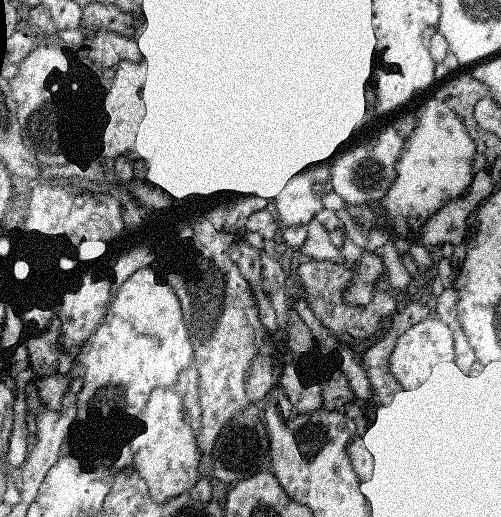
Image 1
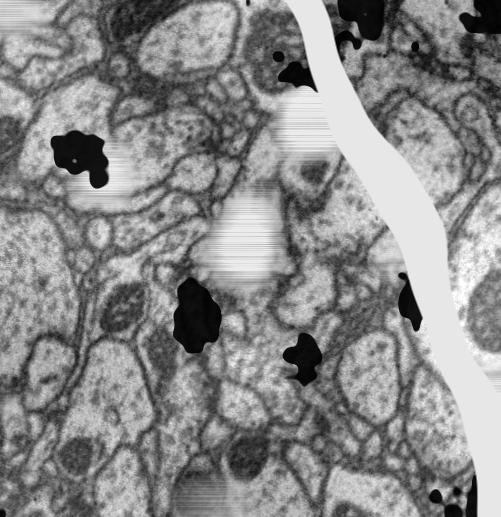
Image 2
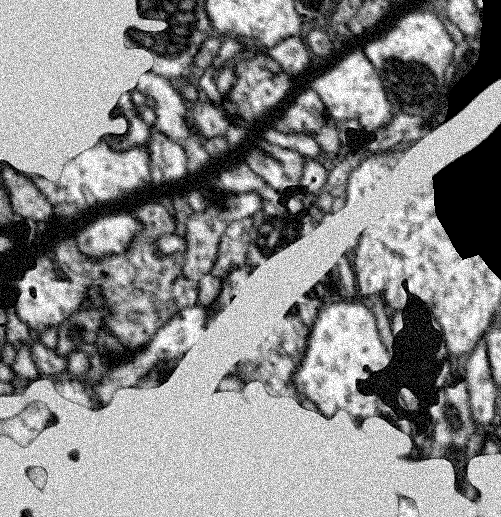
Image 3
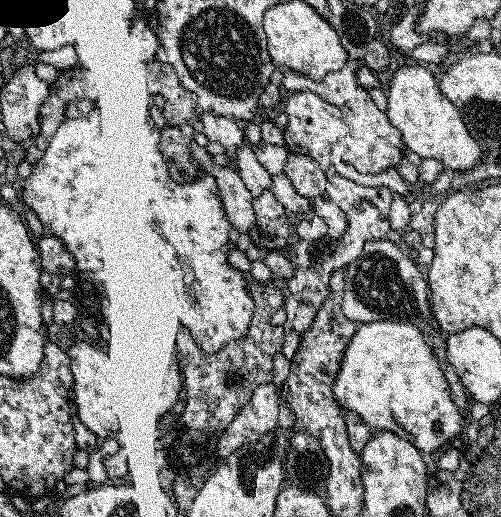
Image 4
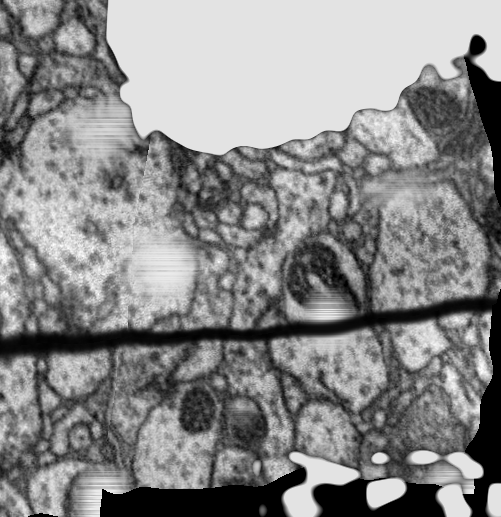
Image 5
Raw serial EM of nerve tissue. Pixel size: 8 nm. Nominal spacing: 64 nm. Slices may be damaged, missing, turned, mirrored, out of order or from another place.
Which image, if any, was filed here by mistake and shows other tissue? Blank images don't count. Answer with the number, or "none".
none

